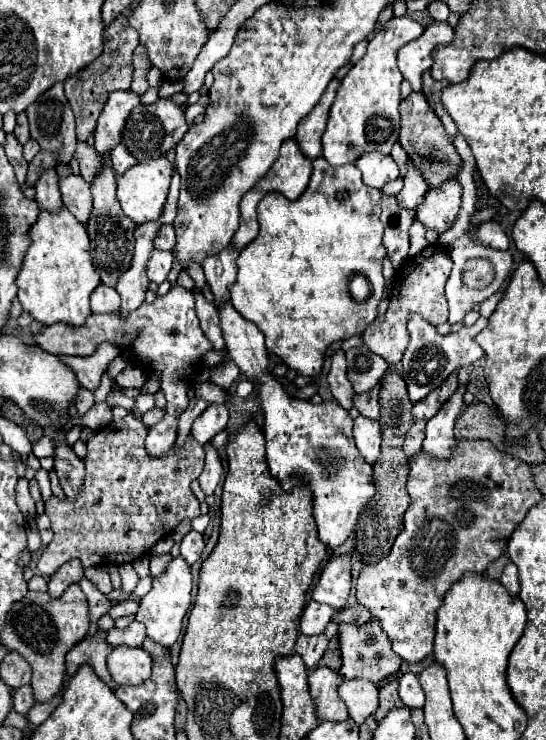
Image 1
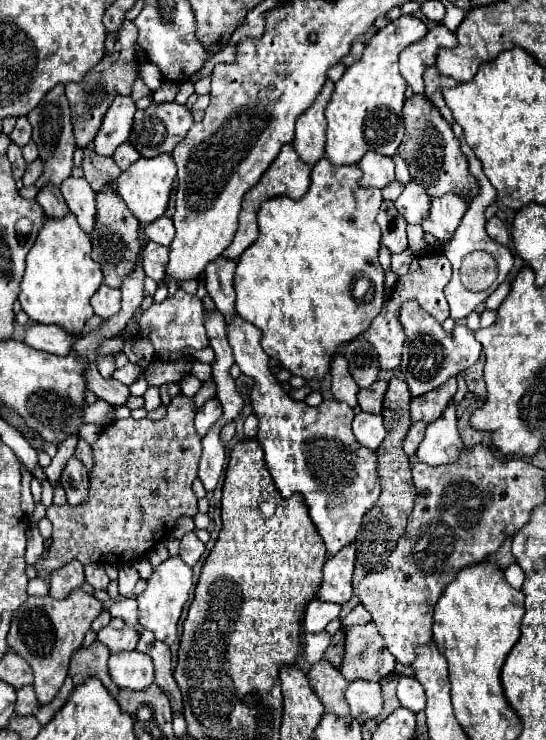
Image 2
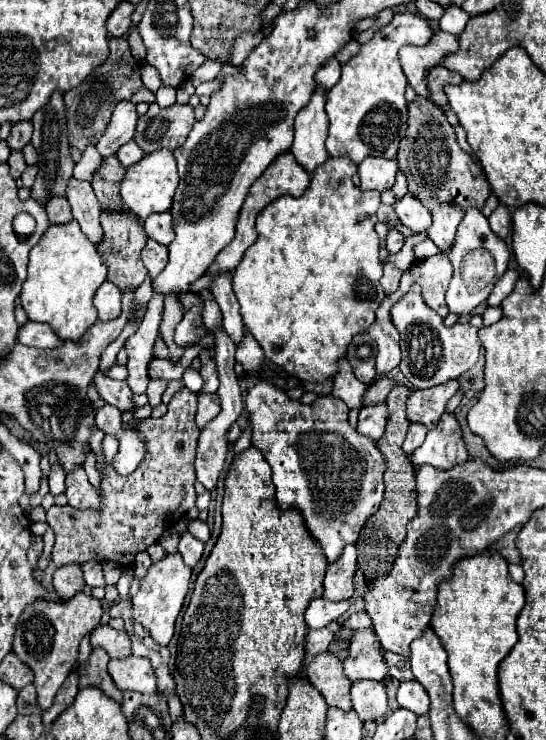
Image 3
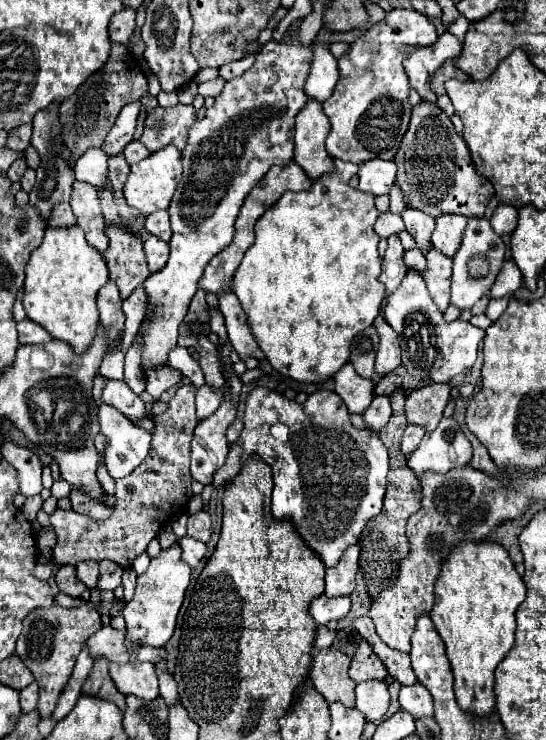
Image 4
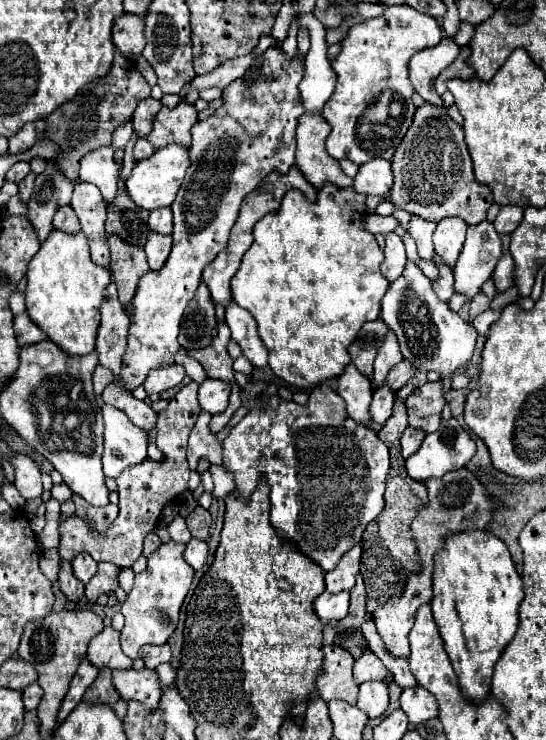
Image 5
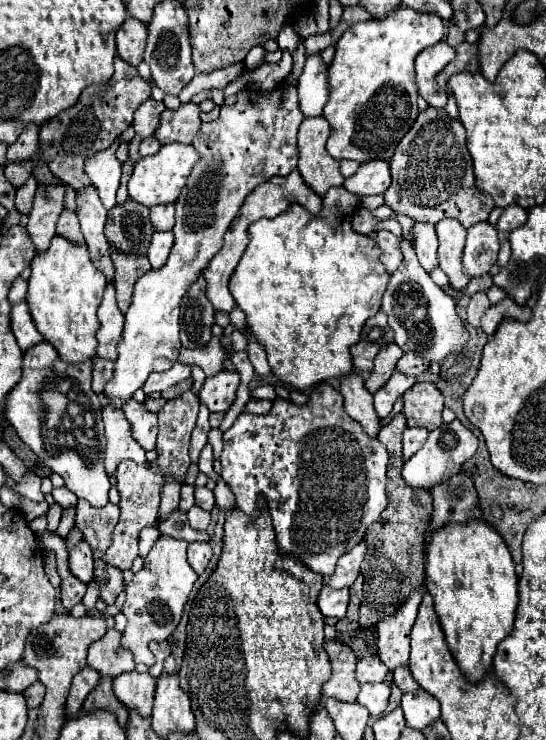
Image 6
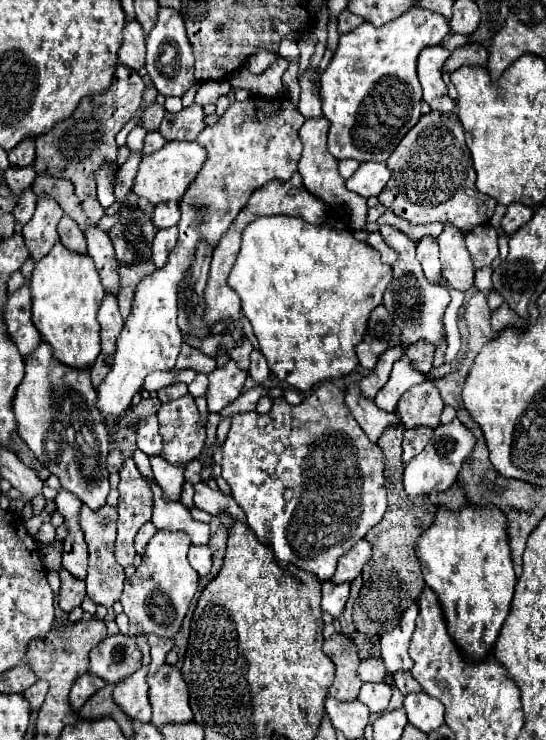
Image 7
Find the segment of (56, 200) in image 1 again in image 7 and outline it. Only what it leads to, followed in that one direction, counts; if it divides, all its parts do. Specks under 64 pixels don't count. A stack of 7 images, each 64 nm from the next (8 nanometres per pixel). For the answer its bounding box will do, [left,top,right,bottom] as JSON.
[58,216,86,252]

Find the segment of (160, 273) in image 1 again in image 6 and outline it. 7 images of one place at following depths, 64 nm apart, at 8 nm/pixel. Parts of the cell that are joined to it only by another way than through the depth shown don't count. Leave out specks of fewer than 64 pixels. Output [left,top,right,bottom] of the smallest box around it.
[148,232,174,268]

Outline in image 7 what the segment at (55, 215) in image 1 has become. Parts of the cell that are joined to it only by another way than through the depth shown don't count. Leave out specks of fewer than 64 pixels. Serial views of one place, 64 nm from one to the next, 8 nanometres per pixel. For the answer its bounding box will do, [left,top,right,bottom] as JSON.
[30,242,106,368]

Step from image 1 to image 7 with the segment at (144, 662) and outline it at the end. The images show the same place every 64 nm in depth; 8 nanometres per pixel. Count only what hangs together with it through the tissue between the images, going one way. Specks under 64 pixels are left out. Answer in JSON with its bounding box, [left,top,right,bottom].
[114,666,152,722]

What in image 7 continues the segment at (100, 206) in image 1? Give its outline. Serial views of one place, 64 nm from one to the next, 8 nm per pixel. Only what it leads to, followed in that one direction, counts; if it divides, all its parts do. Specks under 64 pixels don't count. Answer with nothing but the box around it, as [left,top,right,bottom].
[116,260,154,318]

